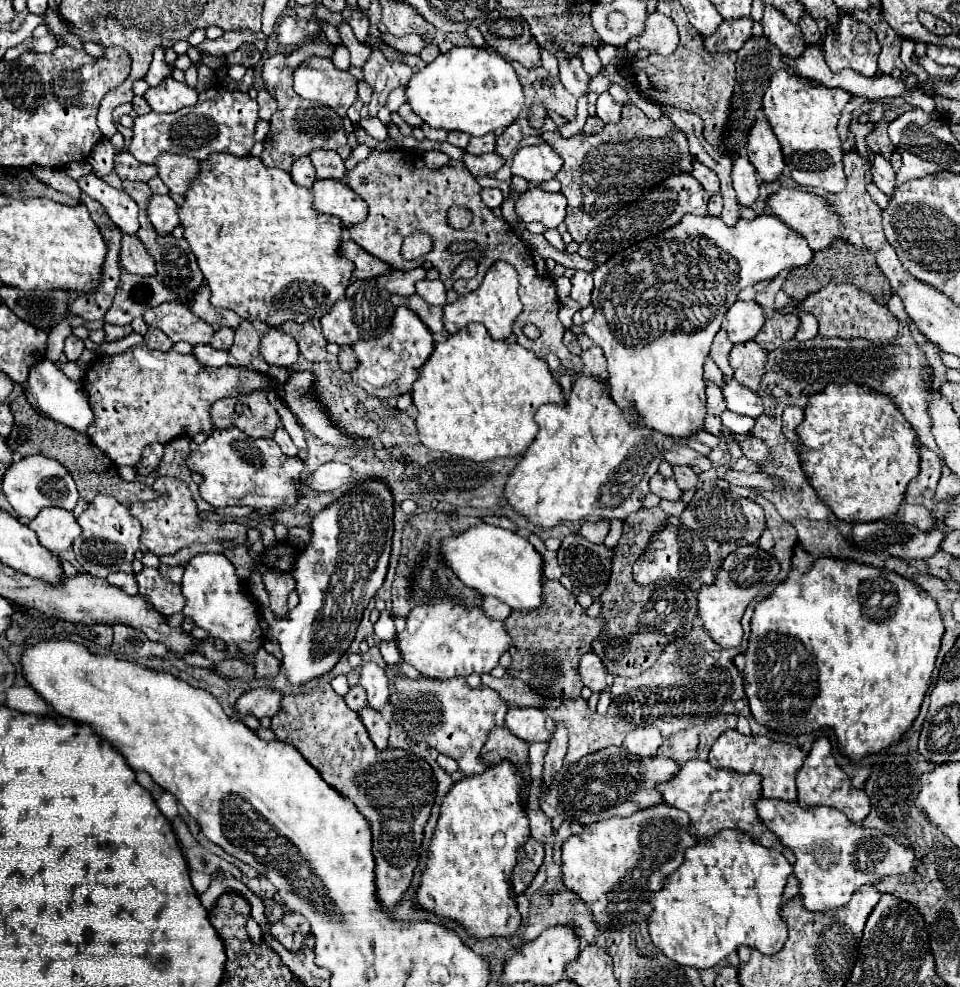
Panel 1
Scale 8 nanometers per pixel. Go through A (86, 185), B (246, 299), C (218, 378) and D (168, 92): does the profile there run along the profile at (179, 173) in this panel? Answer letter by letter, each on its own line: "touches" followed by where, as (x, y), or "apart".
A: apart
B: touches (195, 179)
C: apart
D: apart

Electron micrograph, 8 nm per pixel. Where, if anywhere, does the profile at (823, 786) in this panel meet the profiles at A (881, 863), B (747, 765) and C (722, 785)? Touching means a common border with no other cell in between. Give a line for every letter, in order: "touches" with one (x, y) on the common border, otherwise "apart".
A: touches (830, 806)
B: touches (795, 777)
C: apart

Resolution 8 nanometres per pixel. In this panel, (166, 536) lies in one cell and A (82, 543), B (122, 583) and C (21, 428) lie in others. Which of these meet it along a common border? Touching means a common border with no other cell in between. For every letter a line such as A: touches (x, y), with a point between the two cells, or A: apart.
A: touches (138, 521)
B: apart
C: touches (137, 501)

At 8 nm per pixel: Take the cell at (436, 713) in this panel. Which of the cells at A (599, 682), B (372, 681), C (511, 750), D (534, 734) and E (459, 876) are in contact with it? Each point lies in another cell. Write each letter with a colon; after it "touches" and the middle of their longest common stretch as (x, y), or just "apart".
A: apart
B: touches (389, 694)
C: touches (484, 742)
D: touches (504, 717)
E: touches (477, 774)

